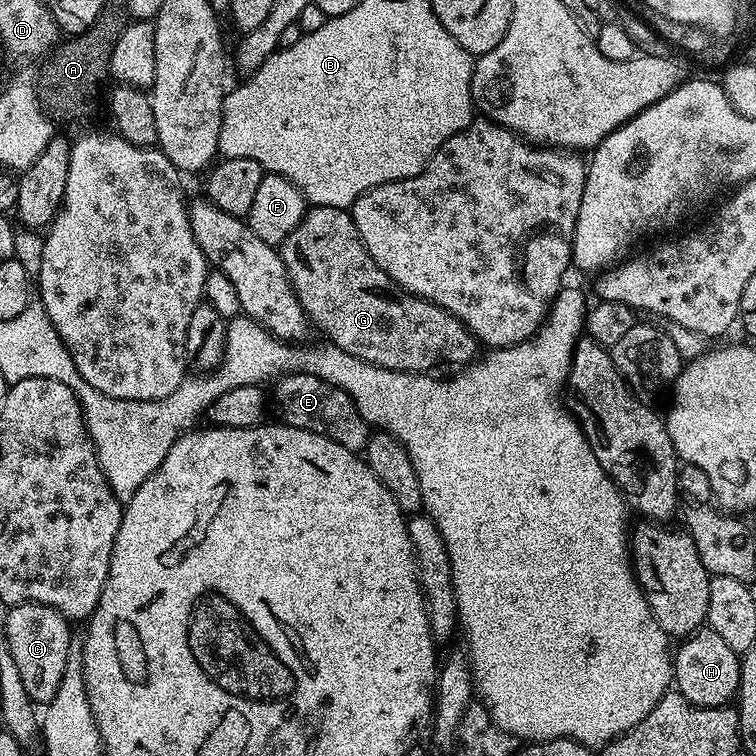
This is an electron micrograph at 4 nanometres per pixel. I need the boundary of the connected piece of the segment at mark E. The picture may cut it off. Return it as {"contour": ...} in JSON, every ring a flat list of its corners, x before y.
{"contour":[[290,372,275,381,276,396,274,392,274,404,280,407,283,423,301,428,302,430,310,430,314,434,322,434,326,438,330,438,334,442,338,442,338,446,346,446,346,450,357,454,363,453,364,448,368,445,370,435,370,425,364,421,362,414,358,414,358,406,354,406,354,402,350,398,350,394,346,394,346,390,338,390,338,386,326,383,322,378,311,376,305,372]]}

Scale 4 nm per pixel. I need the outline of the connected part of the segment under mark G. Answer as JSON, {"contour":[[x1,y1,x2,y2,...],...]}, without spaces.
{"contour":[[330,206,309,207,302,222,278,245,286,274,290,278,296,297,309,321,321,332,323,339,335,348,346,350,359,360,382,366,391,372,423,372,436,370,439,364,467,366,477,359,478,341,454,314,442,310,420,296,409,296,376,265,366,250,362,238,352,221,351,211]]}

